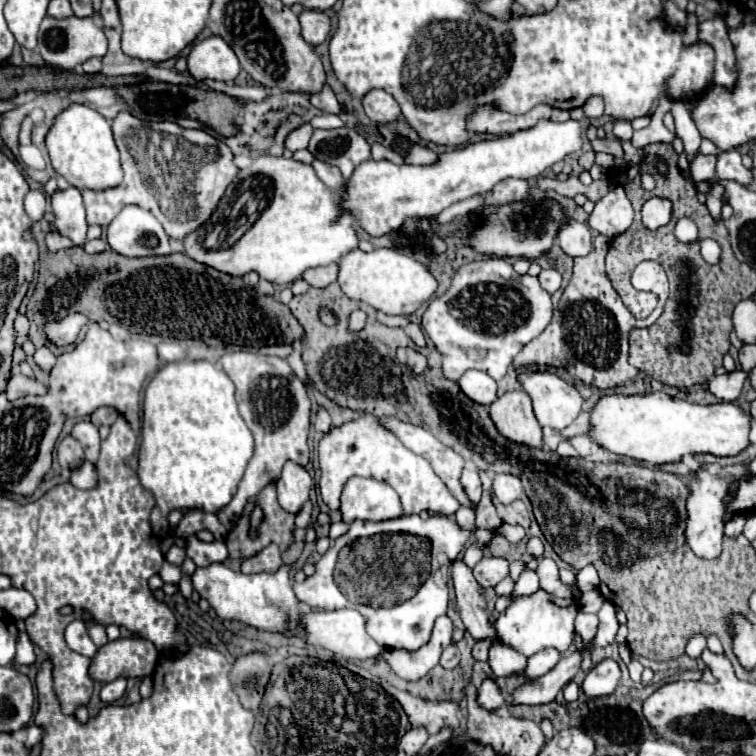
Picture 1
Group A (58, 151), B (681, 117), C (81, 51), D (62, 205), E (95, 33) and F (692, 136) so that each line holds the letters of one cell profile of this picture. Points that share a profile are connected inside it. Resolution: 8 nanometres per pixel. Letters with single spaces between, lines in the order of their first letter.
A
B F
C E
D

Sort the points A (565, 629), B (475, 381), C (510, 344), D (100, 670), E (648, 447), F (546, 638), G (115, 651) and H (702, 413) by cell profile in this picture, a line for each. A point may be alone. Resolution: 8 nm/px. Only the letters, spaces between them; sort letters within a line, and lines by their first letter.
A F
B
C
D G
E H

